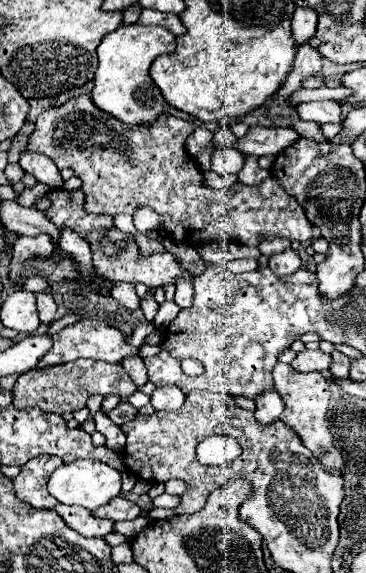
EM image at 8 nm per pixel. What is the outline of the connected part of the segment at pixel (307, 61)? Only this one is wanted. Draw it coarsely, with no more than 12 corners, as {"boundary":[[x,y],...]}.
{"boundary":[[301,46],[285,86],[273,96],[277,106],[267,116],[289,116],[285,100],[301,88],[301,80],[321,68],[321,54]]}

